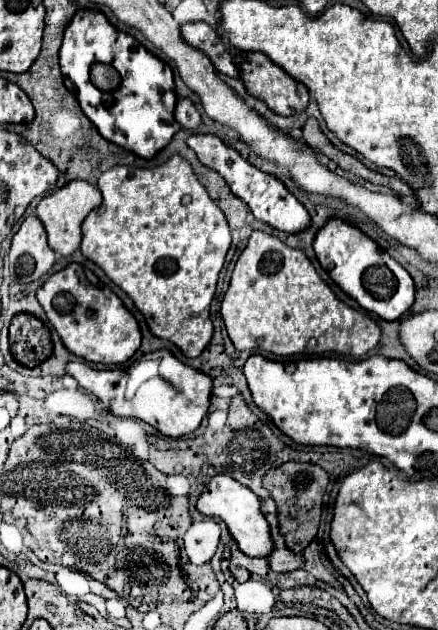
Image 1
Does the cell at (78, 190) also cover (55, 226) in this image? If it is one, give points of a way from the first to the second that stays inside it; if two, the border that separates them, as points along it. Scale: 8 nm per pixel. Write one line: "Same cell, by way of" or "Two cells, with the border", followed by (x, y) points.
Same cell, by way of (58, 216)

